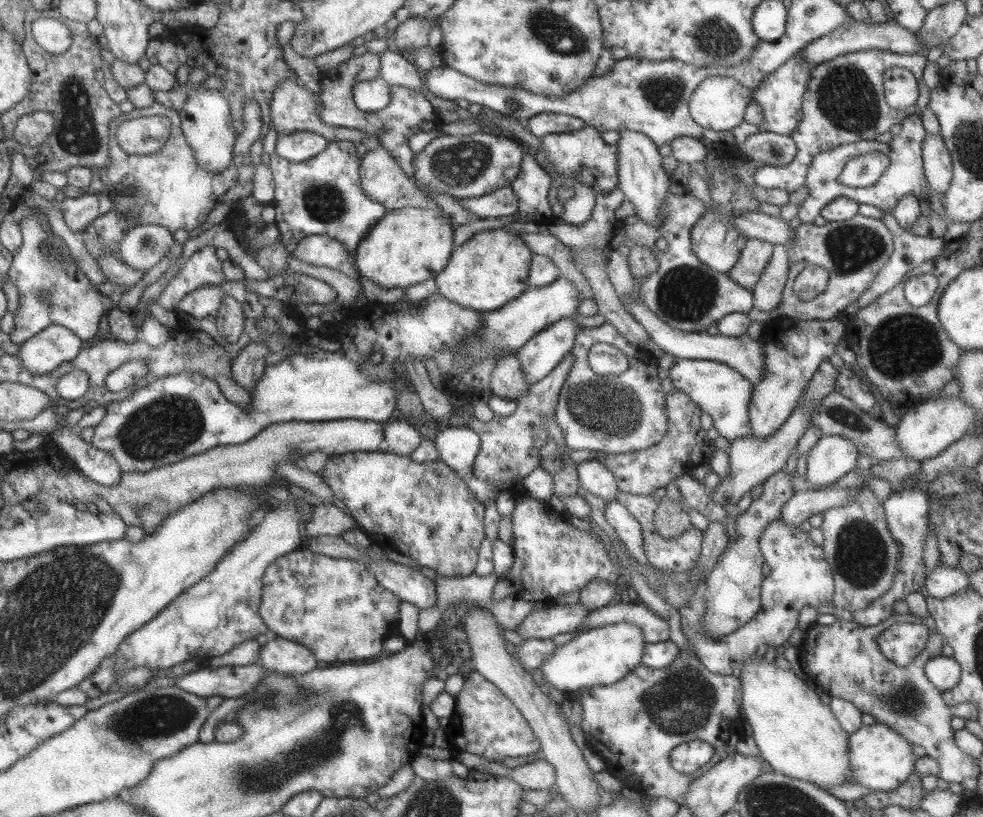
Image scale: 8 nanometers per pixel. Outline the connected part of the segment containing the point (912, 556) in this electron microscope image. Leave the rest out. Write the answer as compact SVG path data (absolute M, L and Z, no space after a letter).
M919 488L891 492L882 502L885 522L891 540L898 544L897 572L893 574L893 582L889 590L885 590L879 598L875 598L867 608L852 612L852 621L860 626L880 626L880 622L893 614L893 602L904 600L905 594L919 591L924 582L925 566L923 566L923 547L928 535L928 495Z

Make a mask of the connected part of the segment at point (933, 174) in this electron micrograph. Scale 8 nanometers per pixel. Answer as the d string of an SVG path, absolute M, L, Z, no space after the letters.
M925 134L921 144L921 159L923 171L930 187L936 191L945 192L951 180L951 158L940 138L933 134Z

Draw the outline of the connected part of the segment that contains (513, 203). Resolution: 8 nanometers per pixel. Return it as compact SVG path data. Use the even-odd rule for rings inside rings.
M501 187L483 196L457 199L457 202L478 219L516 216L518 200L511 187Z

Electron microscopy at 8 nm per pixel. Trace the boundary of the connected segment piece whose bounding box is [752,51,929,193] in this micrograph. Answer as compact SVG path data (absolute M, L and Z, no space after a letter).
M855 51L817 63L810 70L807 89L801 104L801 121L791 132L790 138L796 147L795 158L785 166L756 165L753 180L765 189L780 188L788 193L806 184L807 168L818 153L853 143L859 140L876 140L876 137L895 124L901 124L907 116L920 115L929 101L929 92L921 86L919 98L905 110L893 110L884 98L882 74L887 69L901 66L921 78L925 62L911 62L911 58L885 58L885 54L861 54Z

